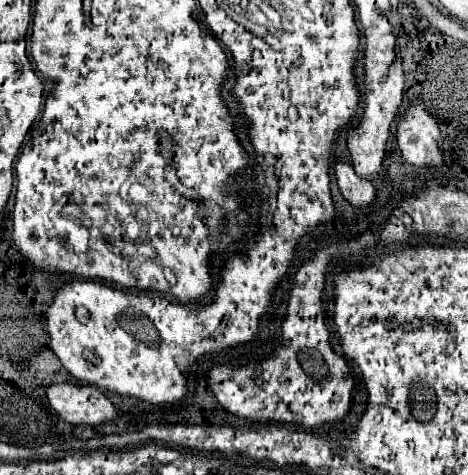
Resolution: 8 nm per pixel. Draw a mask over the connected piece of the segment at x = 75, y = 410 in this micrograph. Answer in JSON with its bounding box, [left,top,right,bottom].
[44,384,118,426]

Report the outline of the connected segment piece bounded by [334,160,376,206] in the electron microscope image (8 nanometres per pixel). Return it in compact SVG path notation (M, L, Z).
M336 160L334 162L334 174L336 174L338 186L340 186L344 198L348 202L352 202L354 206L368 206L374 200L374 196L376 196L374 186L366 178L362 178L362 176L358 178L352 164Z

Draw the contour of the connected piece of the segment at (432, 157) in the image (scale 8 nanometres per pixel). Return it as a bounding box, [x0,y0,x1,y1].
[398,100,442,166]

